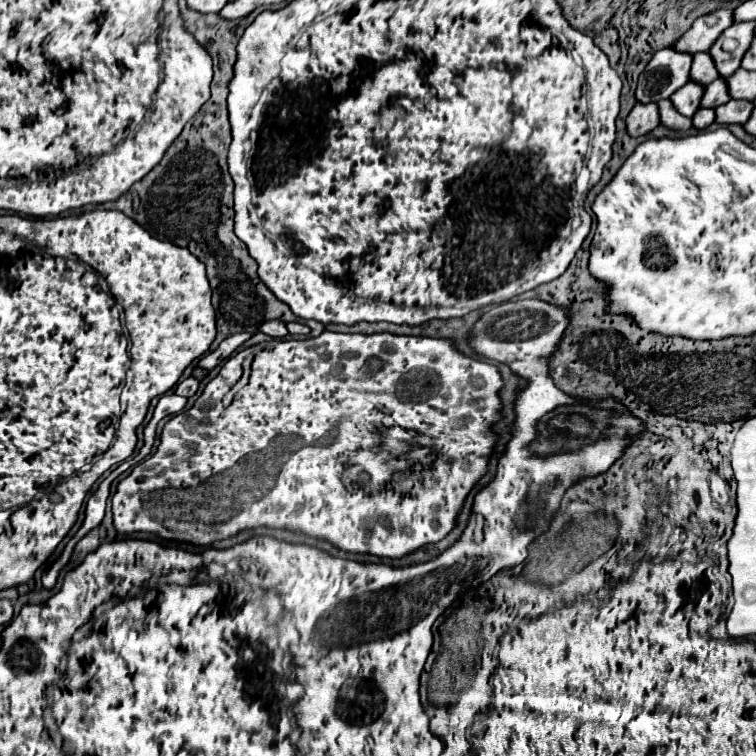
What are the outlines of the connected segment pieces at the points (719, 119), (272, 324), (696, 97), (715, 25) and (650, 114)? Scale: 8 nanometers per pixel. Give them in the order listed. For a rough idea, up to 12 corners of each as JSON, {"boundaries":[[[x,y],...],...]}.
{"boundaries":[[[730,100],[716,108],[716,124],[744,124],[752,102]],[[268,320],[260,332],[272,338],[288,336],[282,320]],[[686,84],[670,102],[682,114],[692,118],[698,110],[704,88]],[[732,10],[700,16],[672,46],[678,52],[708,52],[732,24]],[[636,104],[626,118],[632,138],[658,126],[656,104]]]}

